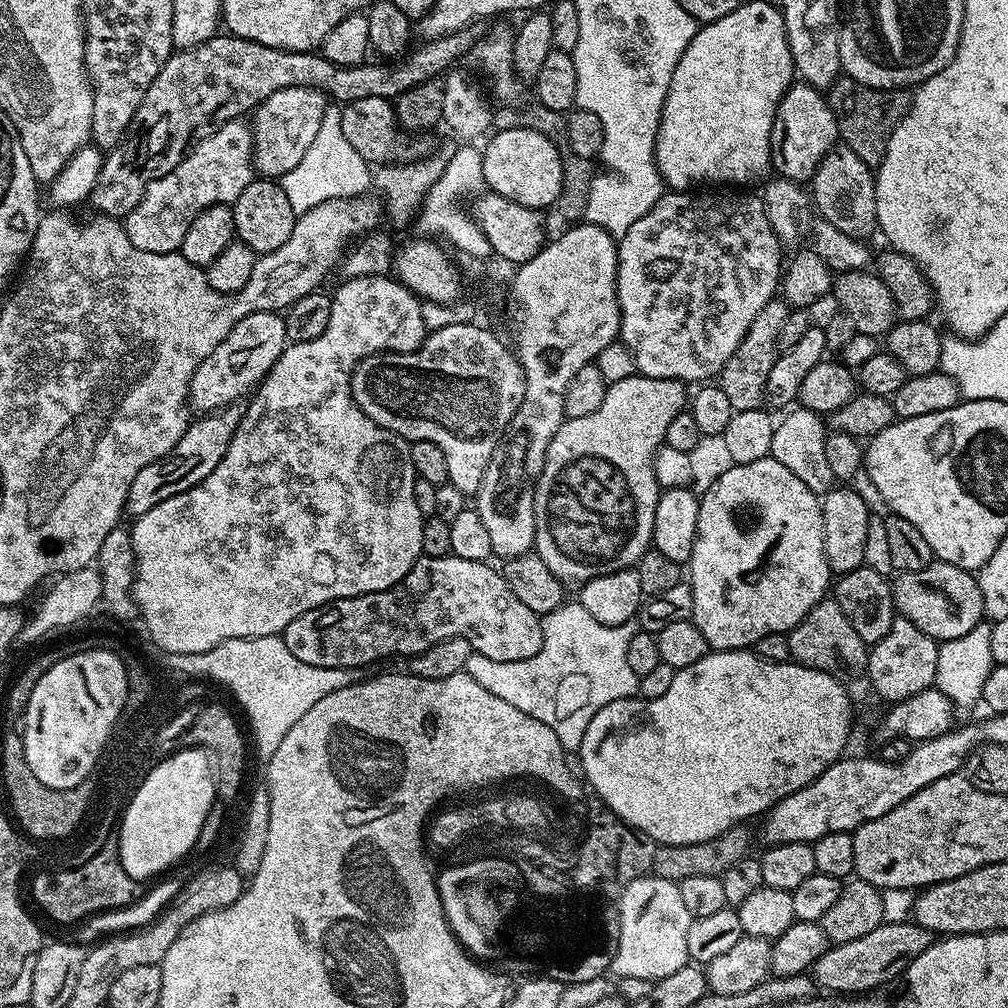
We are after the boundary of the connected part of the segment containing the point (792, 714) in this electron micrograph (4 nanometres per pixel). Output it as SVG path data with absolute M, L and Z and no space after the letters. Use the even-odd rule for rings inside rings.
M737 650L734 652L709 651L694 666L686 666L677 671L670 690L662 694L662 698L645 700L629 698L615 700L594 718L590 718L590 726L586 726L586 735L582 738L582 746L578 749L585 767L587 787L596 793L618 818L622 818L637 832L645 832L657 845L661 844L693 844L706 842L710 838L718 838L735 824L751 821L751 816L763 817L782 798L802 790L810 782L814 782L823 774L835 760L845 755L844 747L848 744L848 735L852 732L852 709L854 703L849 698L845 685L837 677L826 674L822 670L814 670L805 664L789 662L787 664L771 664L752 650Z

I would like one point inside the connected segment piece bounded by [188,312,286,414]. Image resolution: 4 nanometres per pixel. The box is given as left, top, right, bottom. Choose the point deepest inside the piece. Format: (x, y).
(239, 363)

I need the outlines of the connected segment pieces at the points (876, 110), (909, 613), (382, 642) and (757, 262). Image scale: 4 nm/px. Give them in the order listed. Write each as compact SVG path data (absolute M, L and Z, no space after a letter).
M841 74L827 89L826 99L836 119L836 131L843 147L854 150L862 162L875 170L880 167L890 142L890 134L903 122L912 104L912 92L902 88L875 88Z
M934 562L926 570L899 573L892 584L892 597L903 619L914 622L922 634L930 634L938 642L962 638L985 619L979 579L943 562Z
M421 555L415 562L414 566L408 569L406 575L400 577L400 581L391 584L386 590L378 590L377 592L362 592L359 596L351 596L350 598L342 598L341 600L330 600L321 608L311 608L306 610L306 614L298 614L294 618L294 622L290 622L286 626L286 630L282 633L282 638L286 642L286 646L290 649L290 654L294 654L294 658L299 658L302 662L307 662L310 666L326 666L327 668L355 668L363 669L363 664L368 664L371 660L382 660L386 656L401 656L407 658L418 654L422 650L426 650L430 646L434 646L434 642L442 642L446 638L454 638L461 636L466 638L466 642L470 642L470 646L474 652L478 654L486 654L486 658L494 658L494 662L522 662L526 658L534 658L534 654L538 654L538 650L542 650L542 642L544 635L542 634L542 616L534 613L514 594L514 591L507 584L503 571L492 569L493 565L488 562L466 562L466 558L458 558L449 555L444 557L428 557Z
M668 190L664 195L626 230L626 234L619 237L616 253L618 254L618 274L616 275L616 289L620 303L620 334L624 340L623 347L634 358L636 371L639 375L650 378L670 378L679 380L688 386L696 386L701 382L708 382L711 378L719 377L724 363L731 358L734 350L738 350L738 342L746 338L746 330L750 330L750 322L754 322L754 314L766 306L778 292L778 285L782 280L782 260L780 264L782 245L776 237L774 226L770 226L770 218L766 218L763 199L759 195L751 196L748 190Z

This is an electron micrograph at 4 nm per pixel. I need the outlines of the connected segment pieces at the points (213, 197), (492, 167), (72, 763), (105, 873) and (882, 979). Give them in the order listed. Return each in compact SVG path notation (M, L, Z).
M247 119L231 120L221 126L210 138L198 142L170 174L150 182L142 202L134 206L129 216L123 217L124 232L138 246L150 254L175 252L190 230L190 222L215 204L229 206L250 186L254 179L254 128Z
M522 128L493 131L486 141L488 145L483 145L482 148L484 156L482 170L484 183L491 191L502 194L502 198L510 198L510 202L518 202L518 206L548 210L548 207L551 209L555 205L562 190L562 158L550 138L539 133L538 130Z
M106 646L92 647L86 654L62 658L54 662L54 666L34 686L30 694L29 704L25 708L22 719L22 735L24 738L24 757L38 782L42 786L64 788L72 786L76 780L84 777L92 764L92 756L100 749L100 740L108 732L108 724L114 723L121 701L127 698L127 676L129 669L118 657L112 656L112 648Z
M116 838L108 841L108 848L102 852L88 868L79 872L64 872L64 875L40 876L30 896L34 898L39 908L60 926L72 926L112 908L124 908L138 898L144 896L143 885L126 874L120 864L120 845Z
M903 920L879 924L863 938L854 938L854 942L842 942L830 946L818 962L810 969L810 975L816 982L817 989L828 994L868 994L879 984L888 984L892 979L903 977L910 962L932 945L933 933L927 932L920 924Z

